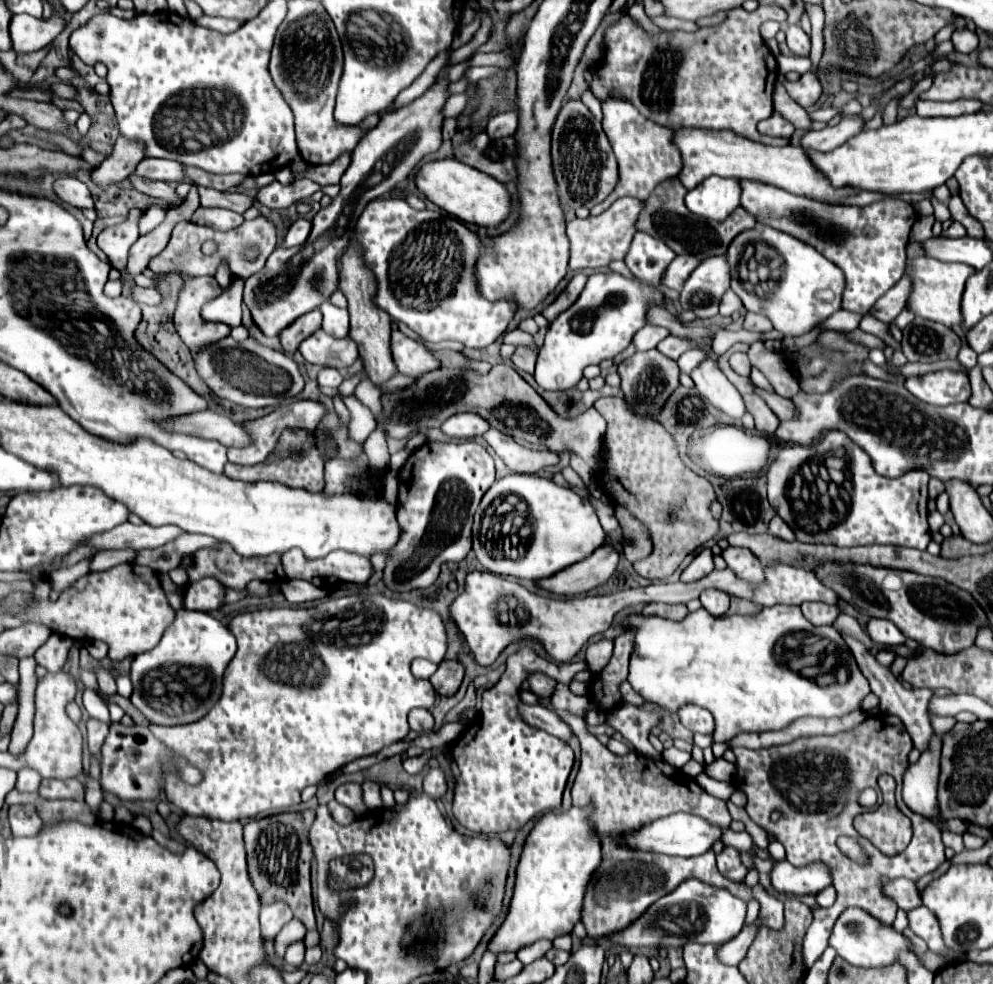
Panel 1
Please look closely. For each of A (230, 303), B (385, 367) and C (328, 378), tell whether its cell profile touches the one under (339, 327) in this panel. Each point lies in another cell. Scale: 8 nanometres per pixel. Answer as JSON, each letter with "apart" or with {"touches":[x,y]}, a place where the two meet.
{"A":"apart","B":{"touches":[349,321]},"C":"apart"}

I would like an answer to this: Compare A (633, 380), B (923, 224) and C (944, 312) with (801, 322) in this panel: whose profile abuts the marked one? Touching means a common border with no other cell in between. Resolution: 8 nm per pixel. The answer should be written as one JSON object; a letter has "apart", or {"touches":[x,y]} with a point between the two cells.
{"A":"apart","B":"apart","C":"apart"}

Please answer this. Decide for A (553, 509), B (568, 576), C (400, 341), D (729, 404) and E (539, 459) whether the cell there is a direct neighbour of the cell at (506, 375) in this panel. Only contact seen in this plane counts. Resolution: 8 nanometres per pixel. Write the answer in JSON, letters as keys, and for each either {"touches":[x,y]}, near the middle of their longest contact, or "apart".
{"A":"apart","B":"apart","C":{"touches":[427,372]},"D":"apart","E":{"touches":[524,442]}}

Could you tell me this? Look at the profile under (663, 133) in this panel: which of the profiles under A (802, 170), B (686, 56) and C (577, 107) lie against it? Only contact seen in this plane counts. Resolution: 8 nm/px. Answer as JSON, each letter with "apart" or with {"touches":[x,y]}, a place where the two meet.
{"A":{"touches":[678,152]},"B":{"touches":[638,110]},"C":{"touches":[617,164]}}

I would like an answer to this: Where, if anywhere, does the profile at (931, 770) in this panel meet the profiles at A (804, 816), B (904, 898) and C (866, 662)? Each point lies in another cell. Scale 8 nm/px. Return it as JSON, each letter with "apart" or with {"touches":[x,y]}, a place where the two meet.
{"A":{"touches":[904,801]},"B":"apart","C":{"touches":[929,743]}}

